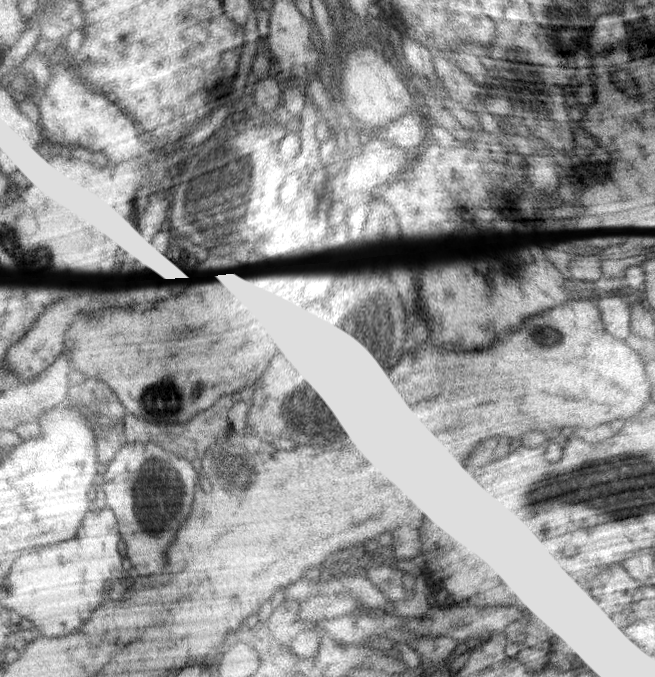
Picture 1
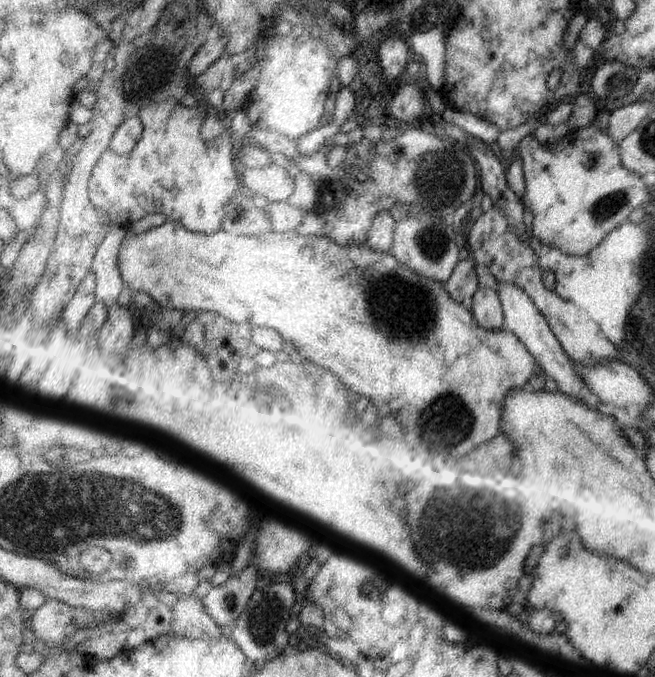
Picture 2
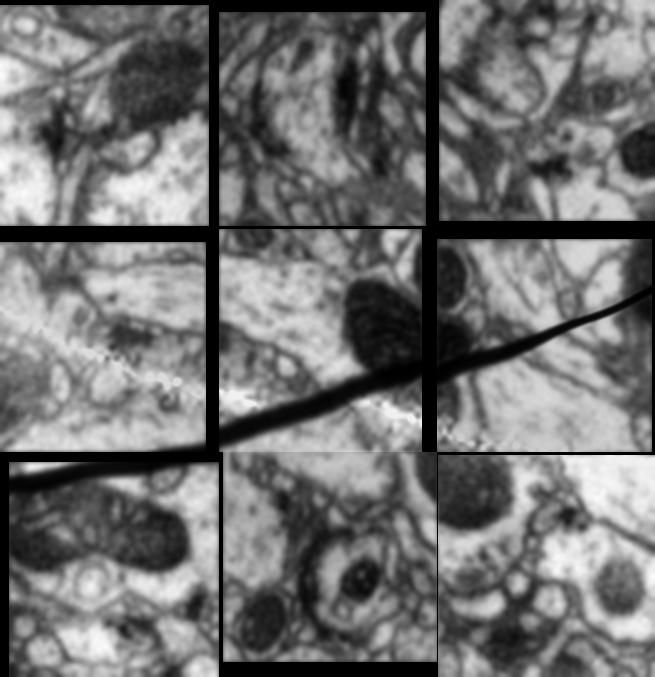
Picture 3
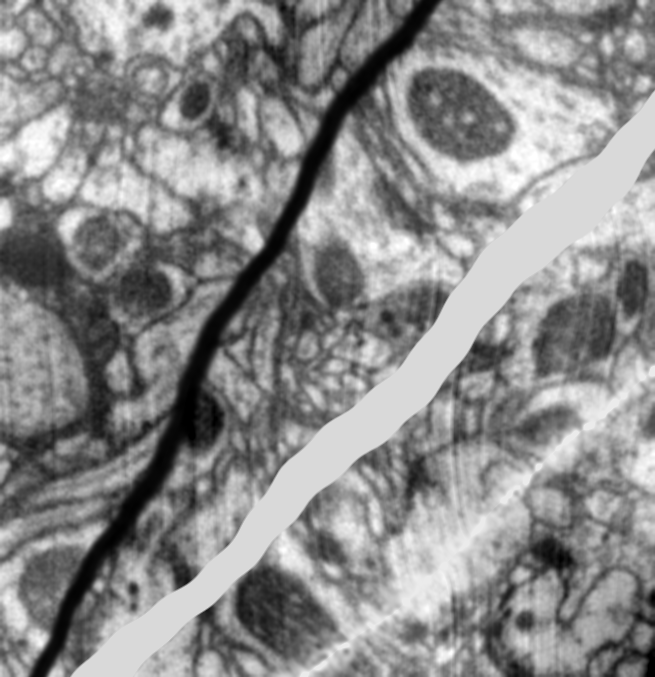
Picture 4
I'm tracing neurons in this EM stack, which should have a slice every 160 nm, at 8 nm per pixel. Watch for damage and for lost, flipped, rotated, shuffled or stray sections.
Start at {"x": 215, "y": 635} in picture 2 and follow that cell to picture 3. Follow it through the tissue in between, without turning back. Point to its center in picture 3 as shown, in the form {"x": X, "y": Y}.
{"x": 182, "y": 638}

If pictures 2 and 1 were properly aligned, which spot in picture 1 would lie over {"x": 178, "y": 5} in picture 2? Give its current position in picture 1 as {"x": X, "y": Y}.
{"x": 488, "y": 1}

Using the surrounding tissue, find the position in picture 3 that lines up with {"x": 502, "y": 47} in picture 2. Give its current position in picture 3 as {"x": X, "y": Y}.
{"x": 483, "y": 39}

